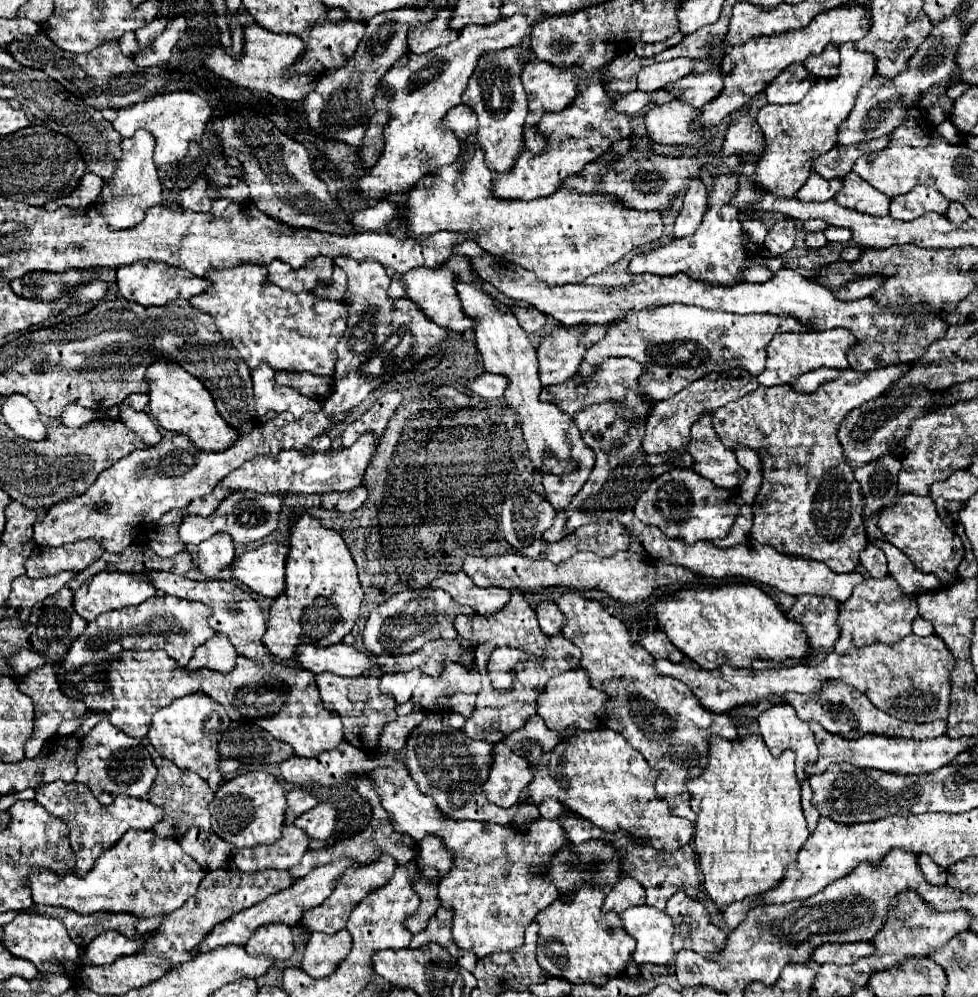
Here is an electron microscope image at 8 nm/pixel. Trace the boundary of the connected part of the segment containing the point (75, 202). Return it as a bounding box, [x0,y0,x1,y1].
[43,172,103,212]

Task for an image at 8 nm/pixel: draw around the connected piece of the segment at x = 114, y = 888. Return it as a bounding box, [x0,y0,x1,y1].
[29,830,205,918]

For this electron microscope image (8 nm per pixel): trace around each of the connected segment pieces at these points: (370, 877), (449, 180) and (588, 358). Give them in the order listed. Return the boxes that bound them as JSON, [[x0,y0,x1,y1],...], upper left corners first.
[[301,854,397,934],[405,152,663,286],[583,304,815,400]]

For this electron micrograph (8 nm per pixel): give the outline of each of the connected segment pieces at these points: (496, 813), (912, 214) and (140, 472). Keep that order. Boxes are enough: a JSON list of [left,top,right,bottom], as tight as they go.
[[405,712,539,824],[889,185,949,220],[33,410,349,552]]

